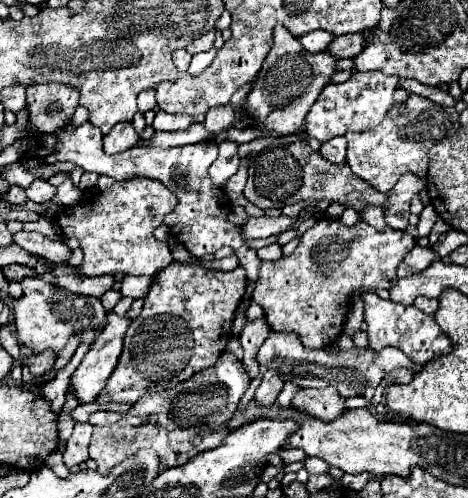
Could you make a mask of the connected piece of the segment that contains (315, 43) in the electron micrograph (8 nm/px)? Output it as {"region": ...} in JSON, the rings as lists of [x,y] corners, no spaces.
{"region":[[[312,31],[312,33],[306,33],[302,37],[298,37],[298,41],[304,45],[306,51],[312,51],[312,53],[322,53],[324,51],[324,45],[328,45],[328,41],[332,41],[332,33],[324,33],[324,31]]]}

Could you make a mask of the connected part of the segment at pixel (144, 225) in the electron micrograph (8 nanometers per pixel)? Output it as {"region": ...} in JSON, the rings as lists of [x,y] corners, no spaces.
{"region":[[[100,175],[98,183],[90,191],[84,191],[82,199],[76,205],[62,207],[62,211],[58,211],[54,221],[60,227],[62,235],[66,233],[66,237],[76,237],[80,241],[84,259],[78,267],[78,273],[82,277],[100,277],[100,275],[118,275],[118,273],[122,273],[122,275],[150,275],[152,277],[158,271],[162,271],[166,265],[170,265],[170,261],[172,261],[168,245],[158,243],[152,233],[158,225],[162,225],[164,217],[170,211],[174,211],[176,205],[178,205],[178,197],[170,189],[166,189],[166,185],[162,185],[160,181],[144,179],[144,177],[116,181],[116,179]]]}

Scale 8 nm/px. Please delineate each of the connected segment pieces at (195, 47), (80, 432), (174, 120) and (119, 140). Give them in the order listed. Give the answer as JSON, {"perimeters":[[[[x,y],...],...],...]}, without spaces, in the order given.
{"perimeters":[[[[208,31],[208,33],[204,33],[202,37],[194,39],[194,41],[186,47],[186,51],[192,53],[192,55],[196,55],[196,53],[200,53],[200,51],[212,49],[212,45],[214,45],[214,31]]],[[[76,423],[74,433],[66,441],[66,451],[64,451],[64,463],[68,469],[78,469],[88,459],[90,437],[92,437],[92,425]]],[[[158,111],[156,117],[154,117],[154,123],[152,123],[152,127],[154,127],[156,131],[170,131],[170,133],[188,129],[188,127],[192,127],[192,125],[194,125],[194,123],[188,121],[188,117],[178,117],[178,115],[172,117],[170,113],[164,113],[164,111]]],[[[118,123],[112,127],[112,131],[108,135],[104,135],[104,151],[108,155],[114,155],[114,153],[120,153],[120,151],[126,151],[130,147],[136,145],[138,141],[138,133],[134,131],[132,123]]]]}

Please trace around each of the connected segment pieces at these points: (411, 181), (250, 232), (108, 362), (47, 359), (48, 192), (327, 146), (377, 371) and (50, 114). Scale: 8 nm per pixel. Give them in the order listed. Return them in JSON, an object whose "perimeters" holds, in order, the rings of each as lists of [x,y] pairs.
{"perimeters":[[[[406,173],[394,185],[394,189],[386,195],[384,205],[384,219],[392,229],[408,229],[408,215],[410,215],[410,199],[418,195],[426,185],[420,183],[418,177]]],[[[250,217],[248,223],[242,227],[246,239],[266,239],[272,235],[280,235],[282,231],[294,229],[300,217]]],[[[108,313],[106,329],[92,343],[92,349],[86,353],[80,367],[70,379],[70,385],[74,387],[74,393],[80,399],[80,403],[90,403],[104,389],[108,377],[112,375],[120,359],[122,341],[128,325],[130,321],[126,317]]],[[[42,351],[42,353],[36,353],[36,355],[32,355],[32,357],[28,357],[28,361],[26,361],[26,367],[30,369],[30,373],[32,375],[44,375],[48,369],[52,369],[52,365],[54,365],[54,361],[56,361],[56,353],[54,351]]],[[[34,179],[32,185],[26,189],[26,197],[28,201],[34,203],[46,203],[56,195],[56,187],[52,187],[48,181],[44,179]]],[[[334,137],[320,147],[320,155],[330,163],[344,163],[346,161],[346,137]]],[[[270,331],[268,339],[260,347],[258,363],[268,367],[268,369],[276,369],[284,381],[292,381],[298,387],[336,385],[336,389],[342,397],[364,397],[368,401],[374,397],[376,387],[380,385],[380,381],[390,371],[394,371],[398,367],[410,367],[410,369],[416,367],[396,347],[384,347],[382,351],[374,351],[374,349],[338,351],[334,355],[334,353],[328,353],[326,349],[308,349],[308,347],[304,347],[300,343],[300,339],[296,337],[296,333],[276,333],[276,331]]],[[[32,83],[28,85],[30,121],[40,131],[56,131],[78,107],[80,91],[64,83]]]]}

